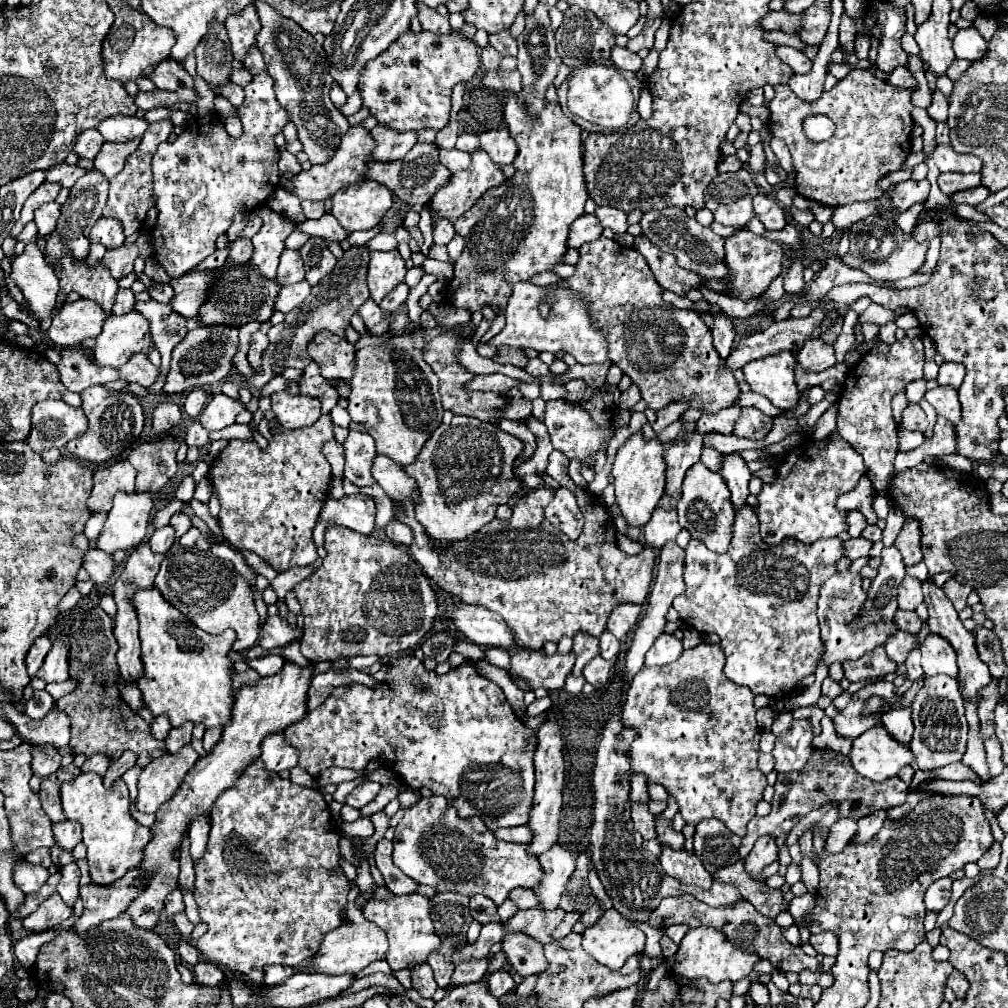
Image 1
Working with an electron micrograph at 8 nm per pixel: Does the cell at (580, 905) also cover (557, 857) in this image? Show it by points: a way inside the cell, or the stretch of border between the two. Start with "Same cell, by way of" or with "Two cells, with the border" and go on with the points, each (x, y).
Two cells, with the border (559, 906), (562, 895), (566, 892), (566, 885), (568, 884), (570, 877), (574, 874), (574, 871), (576, 870), (576, 863), (582, 851)

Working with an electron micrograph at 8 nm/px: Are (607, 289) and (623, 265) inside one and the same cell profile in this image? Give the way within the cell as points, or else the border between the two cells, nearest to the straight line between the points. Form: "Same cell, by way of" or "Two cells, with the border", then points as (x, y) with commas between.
Same cell, by way of (616, 277)

